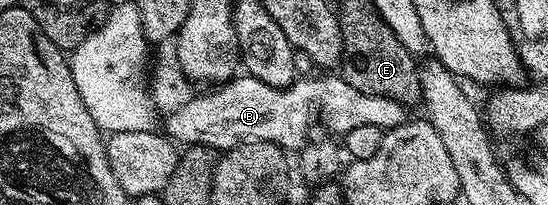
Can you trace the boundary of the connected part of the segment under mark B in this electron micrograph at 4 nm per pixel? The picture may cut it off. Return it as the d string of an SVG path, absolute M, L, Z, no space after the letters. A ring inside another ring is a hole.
M249 74L235 75L233 80L225 81L221 86L207 91L210 92L207 96L198 97L197 95L180 111L169 113L165 117L165 135L182 146L202 144L205 148L215 150L229 150L238 144L255 144L256 142L276 144L283 150L291 150L290 148L301 150L307 147L306 135L309 134L310 127L317 122L318 116L328 131L335 132L335 134L330 134L338 138L345 137L346 132L353 130L355 126L380 126L383 130L389 130L407 123L407 109L398 101L387 96L364 94L360 90L356 90L356 86L348 86L348 82L343 80L341 75L326 74L323 76L326 76L323 80L298 78L286 88L273 88Z

